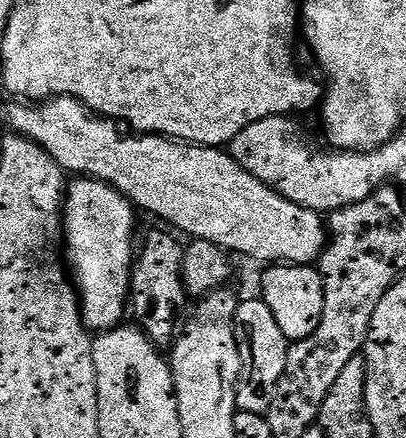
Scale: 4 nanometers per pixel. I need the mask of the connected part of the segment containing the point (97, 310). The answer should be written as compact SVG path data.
M78 178L67 187L64 197L64 236L66 232L67 248L64 248L64 256L68 261L69 271L72 273L72 280L80 297L82 320L91 333L109 332L111 328L119 327L123 323L122 315L125 312L127 315L130 274L136 259L134 215L136 215L134 205L124 199L115 188L104 182Z

